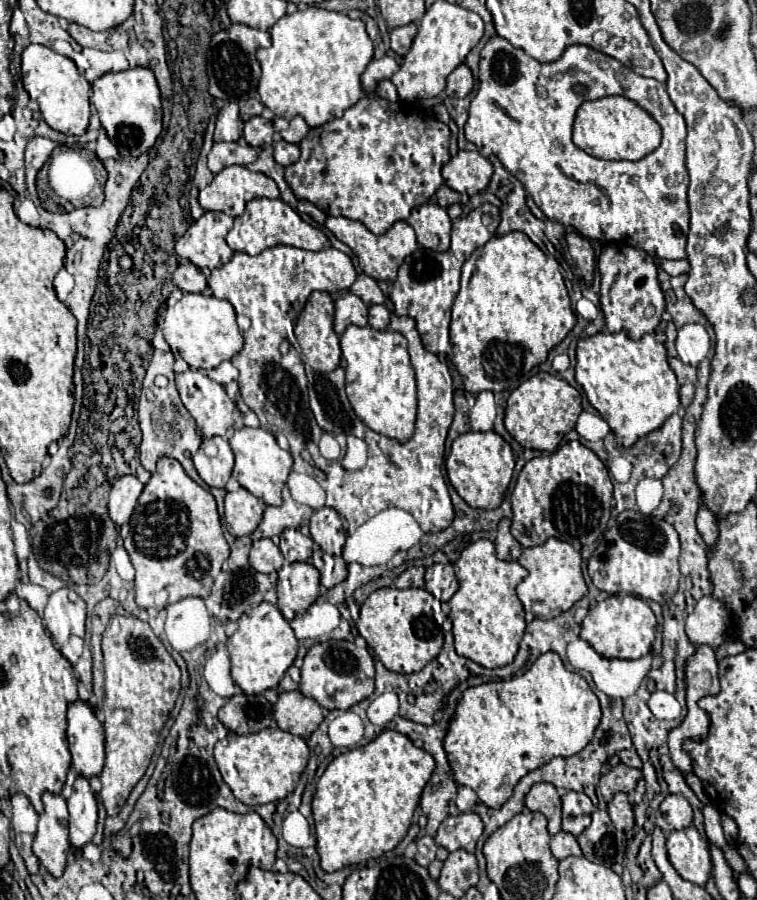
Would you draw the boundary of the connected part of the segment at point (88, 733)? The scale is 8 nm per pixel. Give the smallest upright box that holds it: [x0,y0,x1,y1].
[68,699,104,777]

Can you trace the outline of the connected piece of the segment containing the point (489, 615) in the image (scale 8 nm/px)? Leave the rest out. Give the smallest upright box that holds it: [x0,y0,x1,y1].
[450,539,528,669]

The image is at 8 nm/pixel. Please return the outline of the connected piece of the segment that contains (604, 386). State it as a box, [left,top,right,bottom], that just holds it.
[576,333,678,447]

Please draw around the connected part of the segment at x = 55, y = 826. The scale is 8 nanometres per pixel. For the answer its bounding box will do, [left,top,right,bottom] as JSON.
[32,793,70,877]

